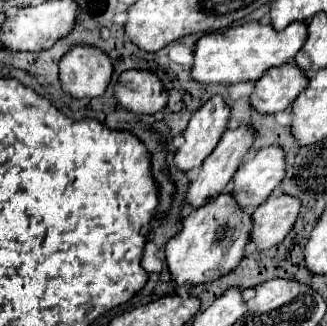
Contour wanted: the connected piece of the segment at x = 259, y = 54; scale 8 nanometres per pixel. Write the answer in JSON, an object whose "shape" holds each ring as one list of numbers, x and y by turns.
{"shape":[[248,21,236,27,228,27,216,33,208,33,198,39,194,49,192,77,200,83,240,83,240,81,258,81,270,67,284,65,292,61,298,49,308,39,306,21,290,23,286,29,278,31,270,23,262,25,258,21]]}

